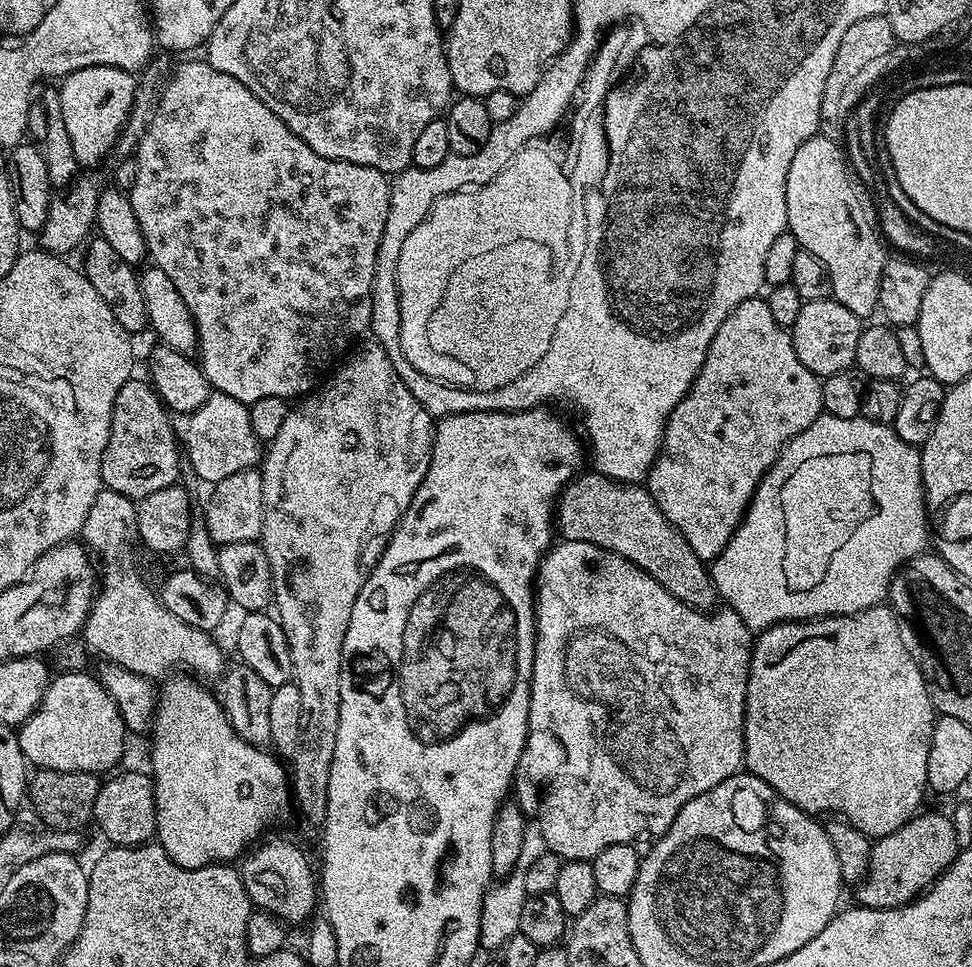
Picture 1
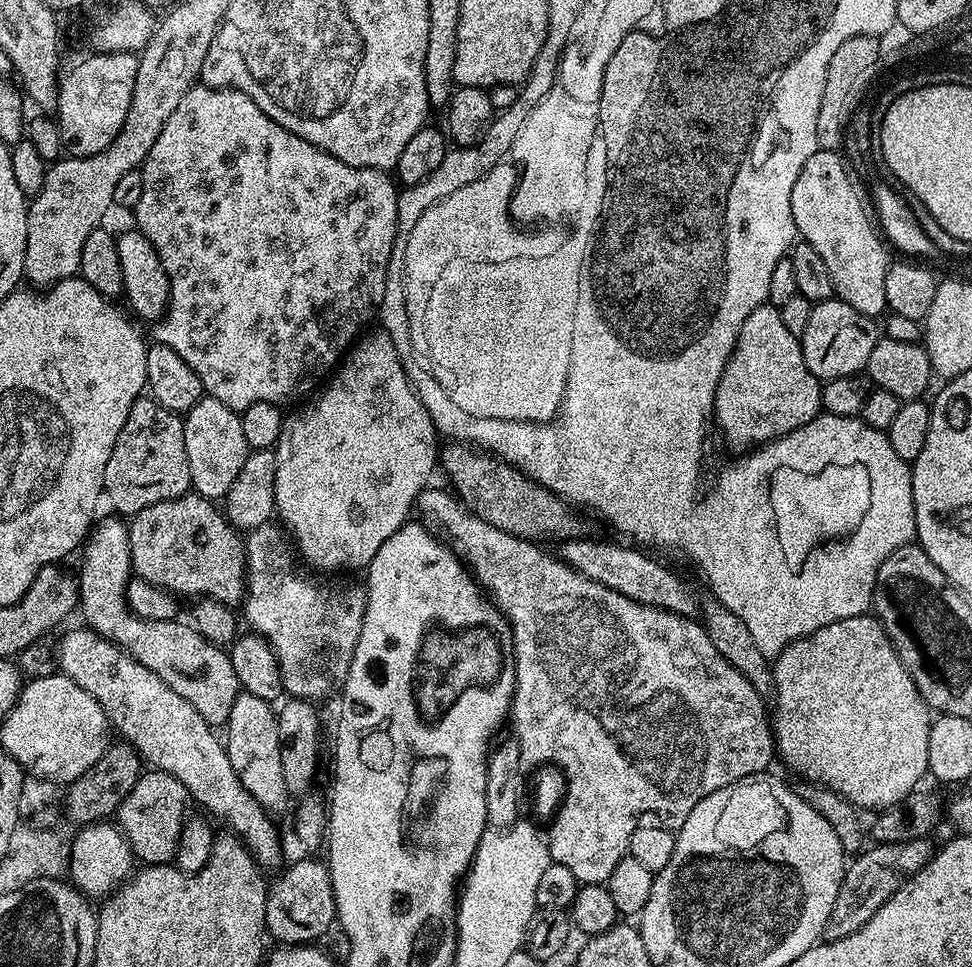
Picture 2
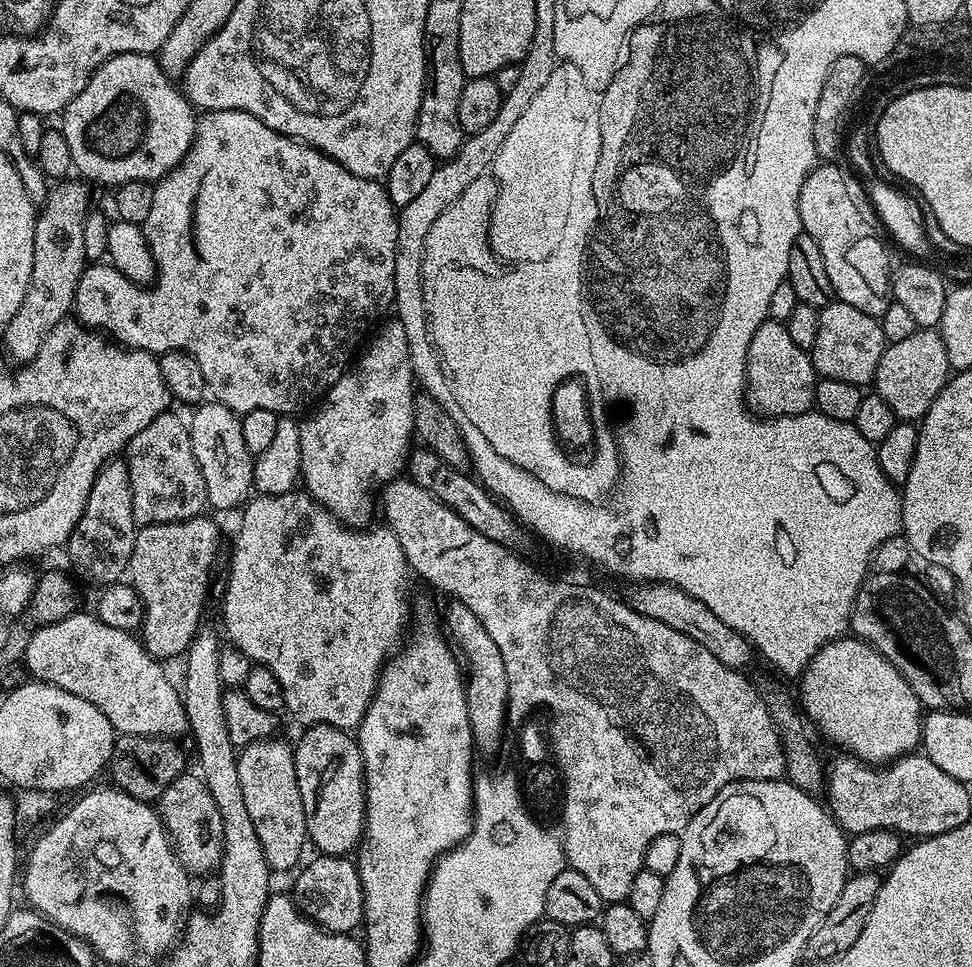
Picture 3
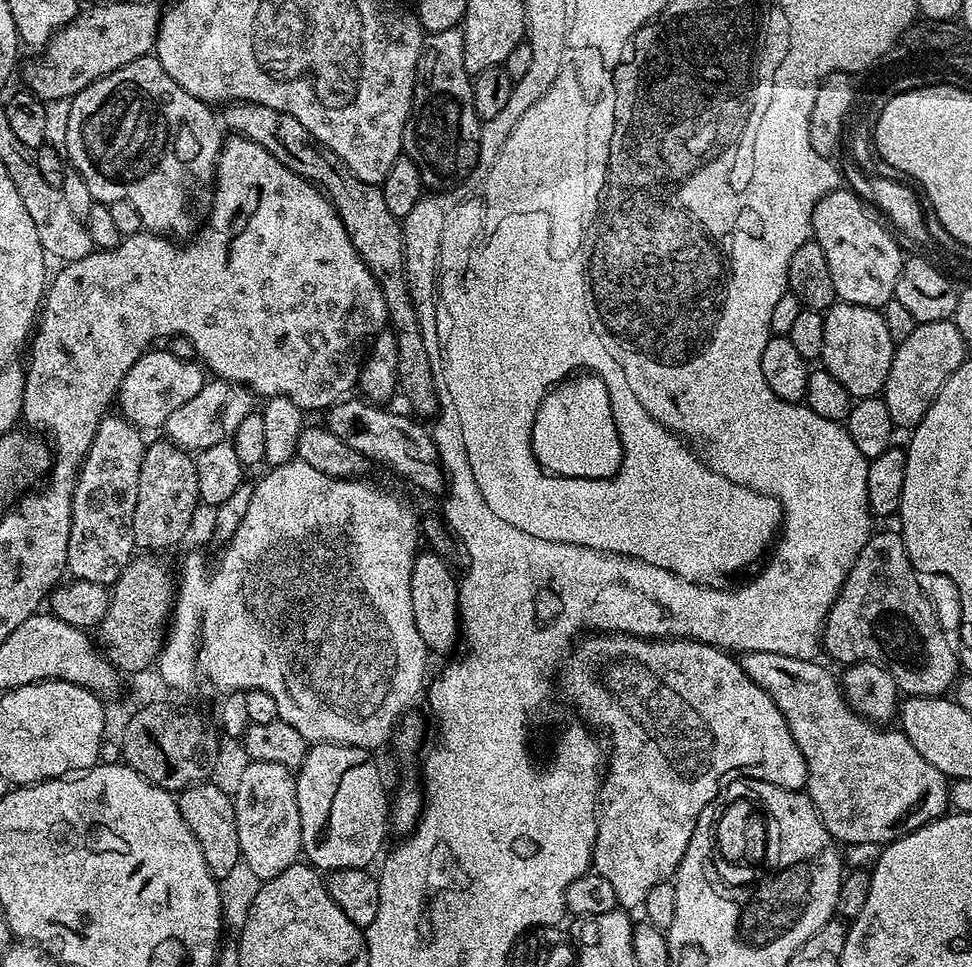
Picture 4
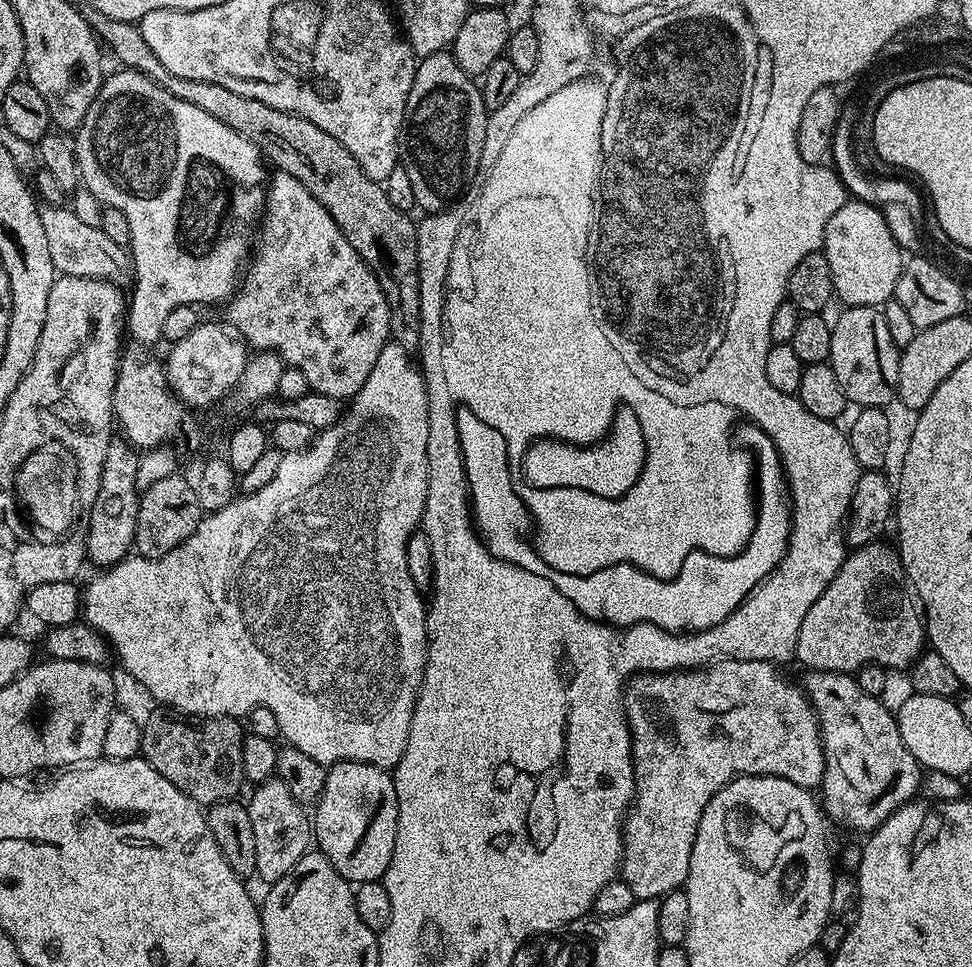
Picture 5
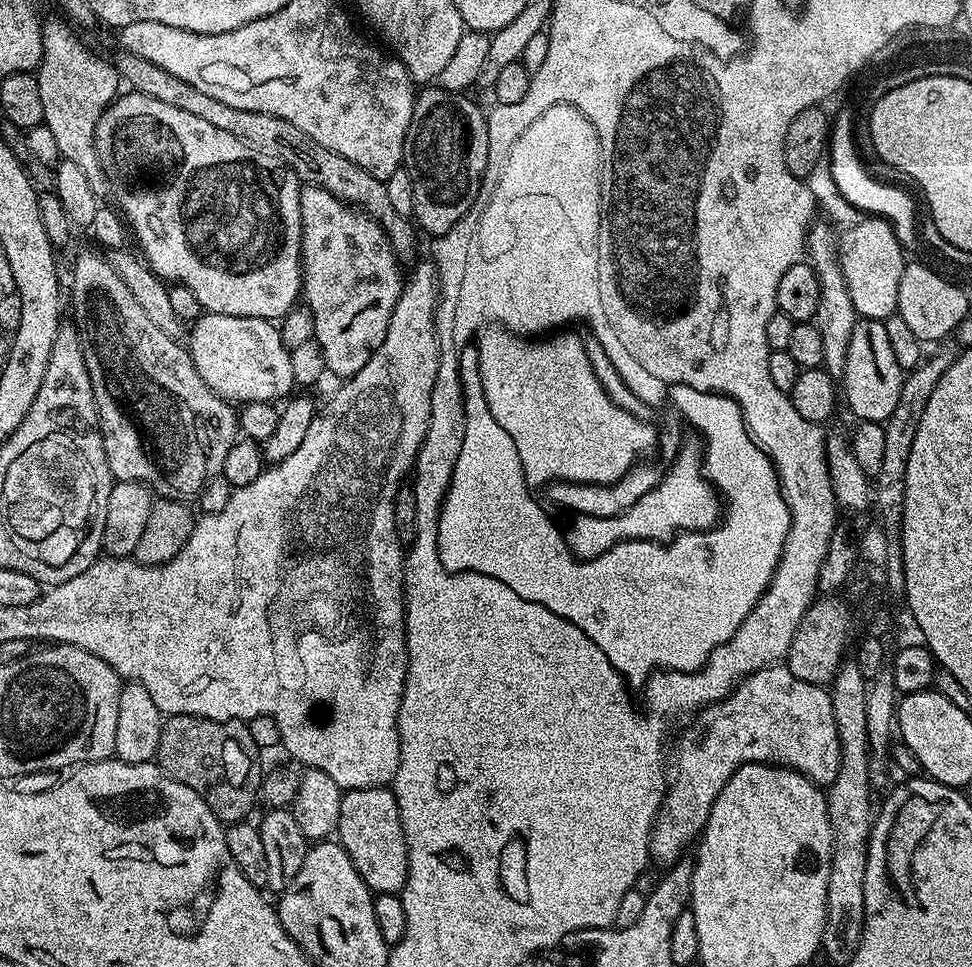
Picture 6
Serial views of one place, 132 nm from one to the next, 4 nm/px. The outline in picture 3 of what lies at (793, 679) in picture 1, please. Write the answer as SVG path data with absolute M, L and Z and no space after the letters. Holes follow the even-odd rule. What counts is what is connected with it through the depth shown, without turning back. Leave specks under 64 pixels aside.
M845 634L838 640L831 640L826 646L822 646L822 650L818 650L818 654L814 654L814 658L804 669L799 677L800 696L798 694L799 703L802 705L802 712L805 717L813 725L814 723L820 727L820 732L832 744L837 744L839 751L844 754L857 756L859 760L865 764L873 766L883 766L891 761L898 760L902 756L915 753L922 744L922 705L920 699L914 694L914 690L910 690L910 686L906 682L906 678L902 678L902 674L895 666L884 657L877 648L872 647L866 640L858 640L851 634Z

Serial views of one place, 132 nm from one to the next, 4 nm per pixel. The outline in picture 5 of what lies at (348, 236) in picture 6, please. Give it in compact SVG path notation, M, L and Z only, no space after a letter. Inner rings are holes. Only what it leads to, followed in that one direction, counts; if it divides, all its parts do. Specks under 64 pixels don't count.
M277 171L275 175L276 177L273 180L271 177L266 184L262 223L258 228L260 241L257 244L255 241L254 244L256 265L252 269L250 269L251 267L247 269L242 280L242 287L233 295L231 300L227 301L226 309L228 308L229 320L227 323L239 333L249 349L255 350L257 353L279 352L287 367L296 368L302 374L302 378L306 378L311 391L326 394L330 398L344 402L356 396L358 390L362 390L366 378L370 378L370 370L374 370L374 362L378 362L378 354L382 354L384 345L389 343L390 314L386 306L386 294L382 294L382 286L378 286L378 278L368 269L366 262L354 250L354 246L350 246L350 242L346 242L342 230L338 230L334 218L330 218L330 214L322 206L322 202L318 202L318 198L314 198L314 194L310 194L310 190L306 190L306 186L302 186L302 182L298 182L298 178L281 171Z

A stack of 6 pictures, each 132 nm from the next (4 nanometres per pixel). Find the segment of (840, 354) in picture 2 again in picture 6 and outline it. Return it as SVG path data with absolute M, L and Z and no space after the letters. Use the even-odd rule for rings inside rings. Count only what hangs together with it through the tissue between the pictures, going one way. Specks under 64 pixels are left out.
M861 319L852 331L842 377L842 396L848 399L848 408L856 415L855 419L875 424L888 420L890 414L894 414L894 406L898 406L898 394L902 394L905 375L905 369L900 368L894 359L884 321Z

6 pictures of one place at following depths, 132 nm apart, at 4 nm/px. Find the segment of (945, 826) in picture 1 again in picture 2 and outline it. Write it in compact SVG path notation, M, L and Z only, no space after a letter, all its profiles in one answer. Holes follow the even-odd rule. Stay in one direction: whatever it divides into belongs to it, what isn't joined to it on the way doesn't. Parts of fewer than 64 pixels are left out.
M927 839L893 844L873 843L865 847L855 857L856 860L844 869L842 886L838 886L838 898L834 898L834 910L830 910L830 918L826 918L823 939L825 941L846 938L852 932L857 932L894 893L916 873L922 870L932 860L934 848L928 845Z

